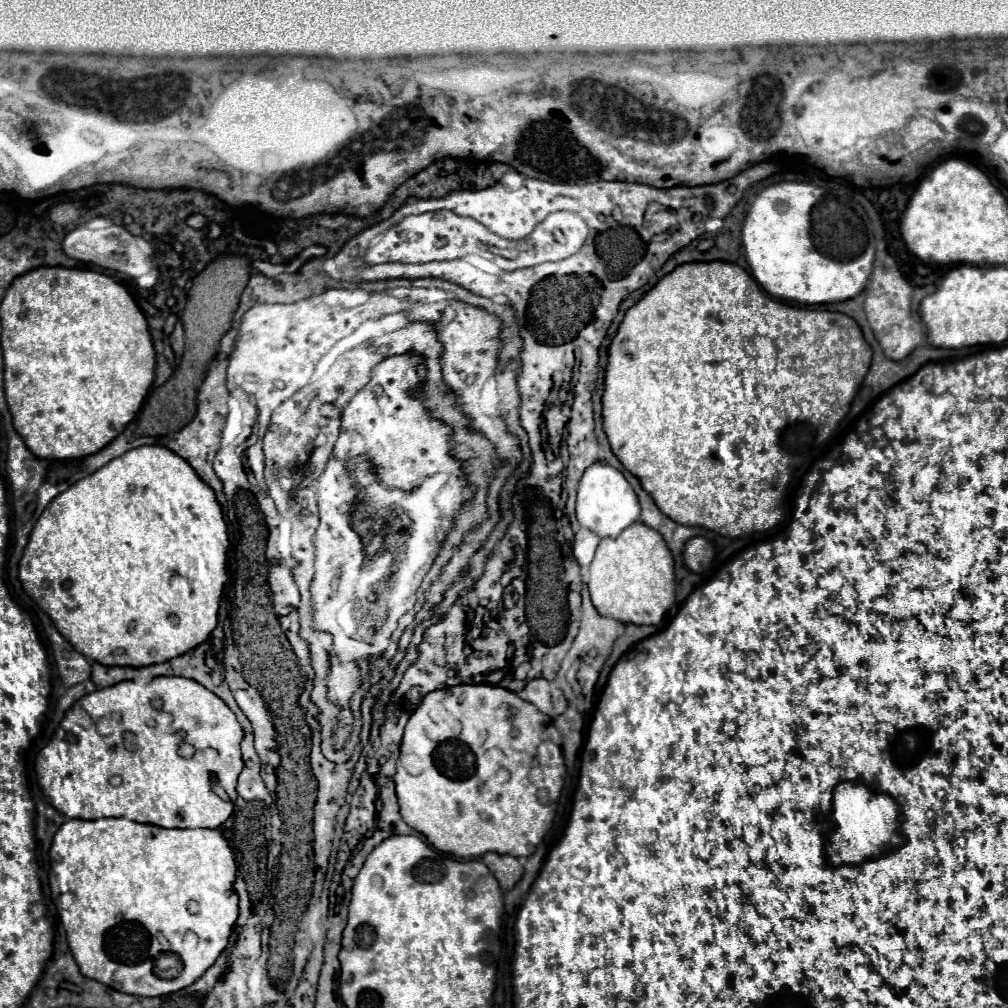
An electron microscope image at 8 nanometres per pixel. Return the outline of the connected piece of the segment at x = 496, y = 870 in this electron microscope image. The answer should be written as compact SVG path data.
M488 852L488 854L482 856L482 862L496 876L502 890L510 890L520 880L520 876L524 872L522 862L518 858L514 858L514 856L502 856L502 854Z

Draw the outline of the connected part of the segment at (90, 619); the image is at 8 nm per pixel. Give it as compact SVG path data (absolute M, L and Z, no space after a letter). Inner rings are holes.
M140 446L132 448L126 454L110 460L106 466L96 470L94 474L78 480L72 484L66 492L58 494L42 512L38 522L32 528L32 534L26 544L24 556L20 560L20 582L30 598L38 602L38 606L52 618L54 626L58 632L72 642L76 652L84 654L86 658L102 664L102 666L132 666L132 668L142 668L150 664L160 664L168 662L176 656L182 656L184 652L196 648L202 644L210 632L218 624L218 608L220 608L220 598L226 582L226 552L230 548L228 540L228 528L222 518L222 508L214 496L214 490L172 450L164 446ZM178 574L176 586L172 586L170 578Z

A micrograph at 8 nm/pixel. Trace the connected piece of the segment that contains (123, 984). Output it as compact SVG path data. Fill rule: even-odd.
M100 818L100 820L66 820L60 830L56 832L54 840L52 840L52 848L50 848L50 864L52 870L49 875L49 886L52 890L52 900L54 906L58 910L58 916L62 920L62 926L66 930L66 938L70 944L70 950L76 958L76 964L80 966L80 972L86 978L94 978L114 990L126 992L126 994L134 994L134 996L162 996L162 994L170 994L170 992L178 992L186 986L190 986L194 980L198 980L214 962L216 958L222 954L222 950L228 944L228 938L232 934L234 922L238 918L238 894L234 892L234 876L236 876L236 864L234 864L234 856L232 850L226 842L226 838L222 836L220 830L166 830L160 826L152 826L152 824L138 824L138 822L130 822L124 818ZM160 952L174 952L180 956L184 970L180 972L180 976L172 978L172 980L162 980L158 978L152 970L148 970L148 960L152 960L154 966L154 958Z

